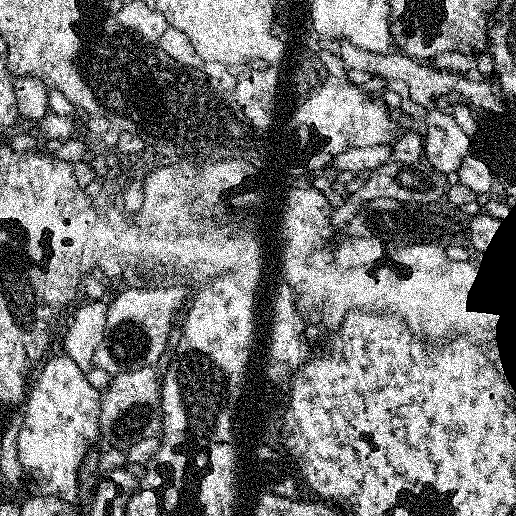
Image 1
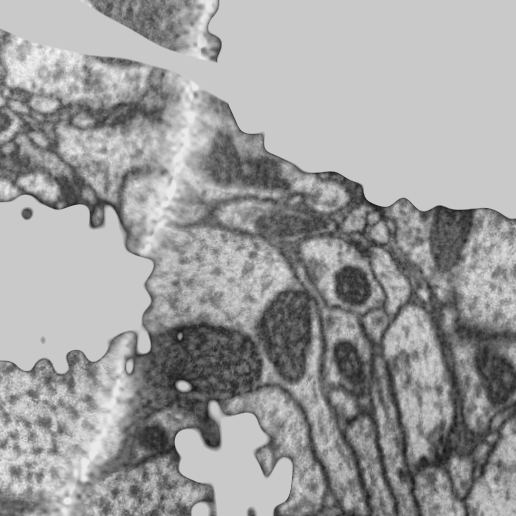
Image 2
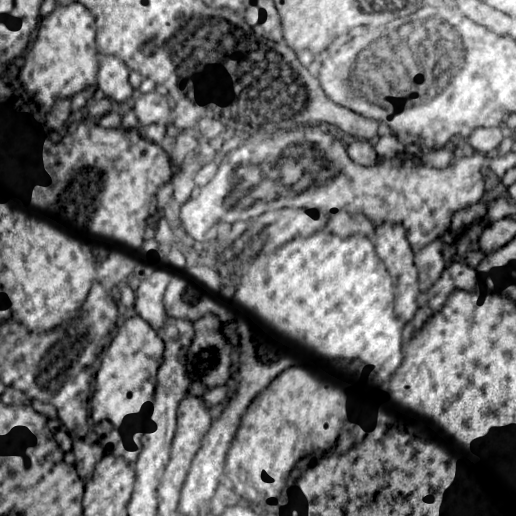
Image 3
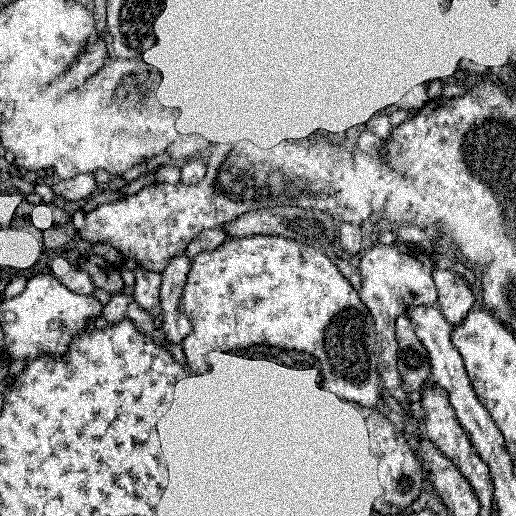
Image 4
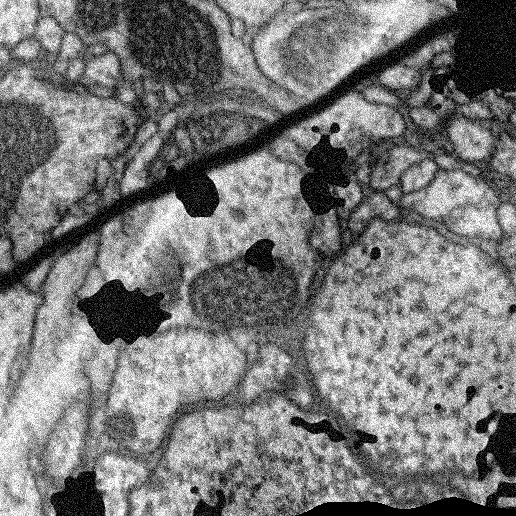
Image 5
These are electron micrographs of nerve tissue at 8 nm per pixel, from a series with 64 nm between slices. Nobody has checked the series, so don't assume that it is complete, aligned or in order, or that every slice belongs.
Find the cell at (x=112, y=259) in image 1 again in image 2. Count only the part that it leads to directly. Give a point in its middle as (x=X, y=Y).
(x=356, y=220)

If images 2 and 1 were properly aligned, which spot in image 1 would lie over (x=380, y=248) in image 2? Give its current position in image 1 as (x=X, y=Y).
(x=91, y=300)

